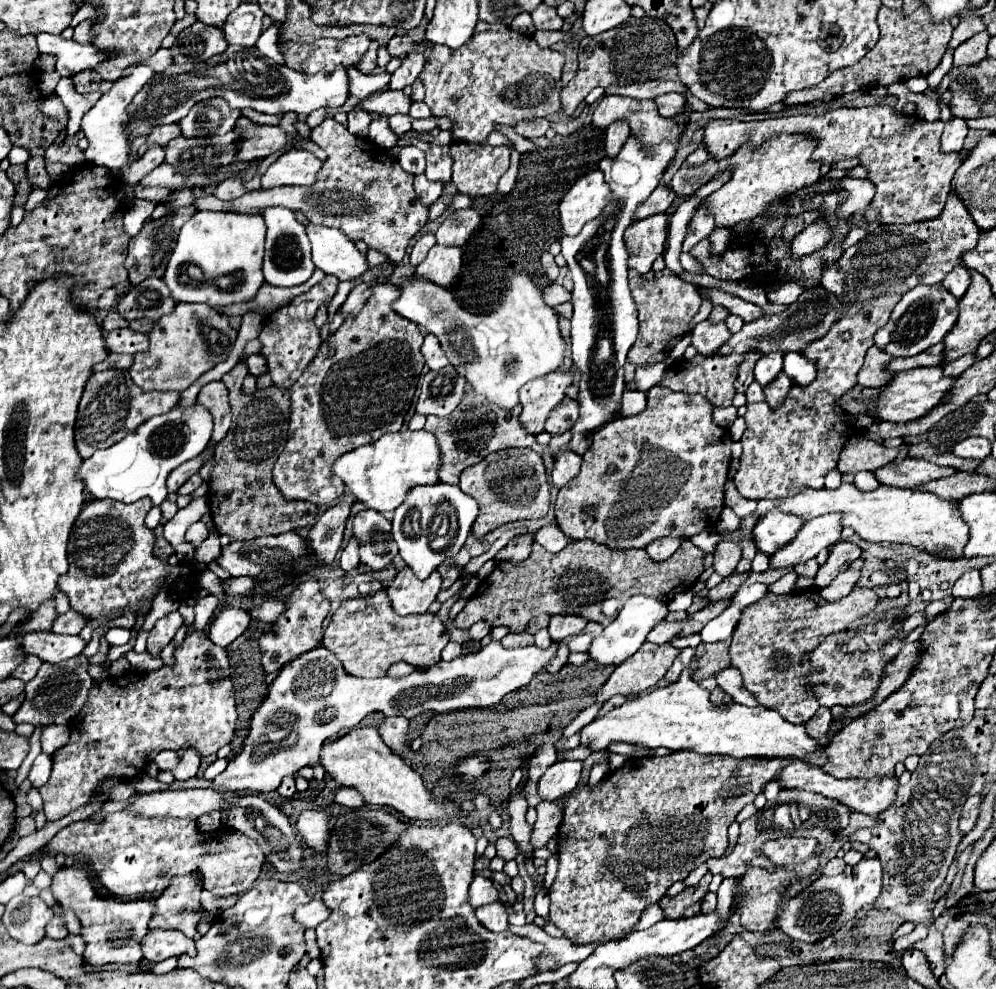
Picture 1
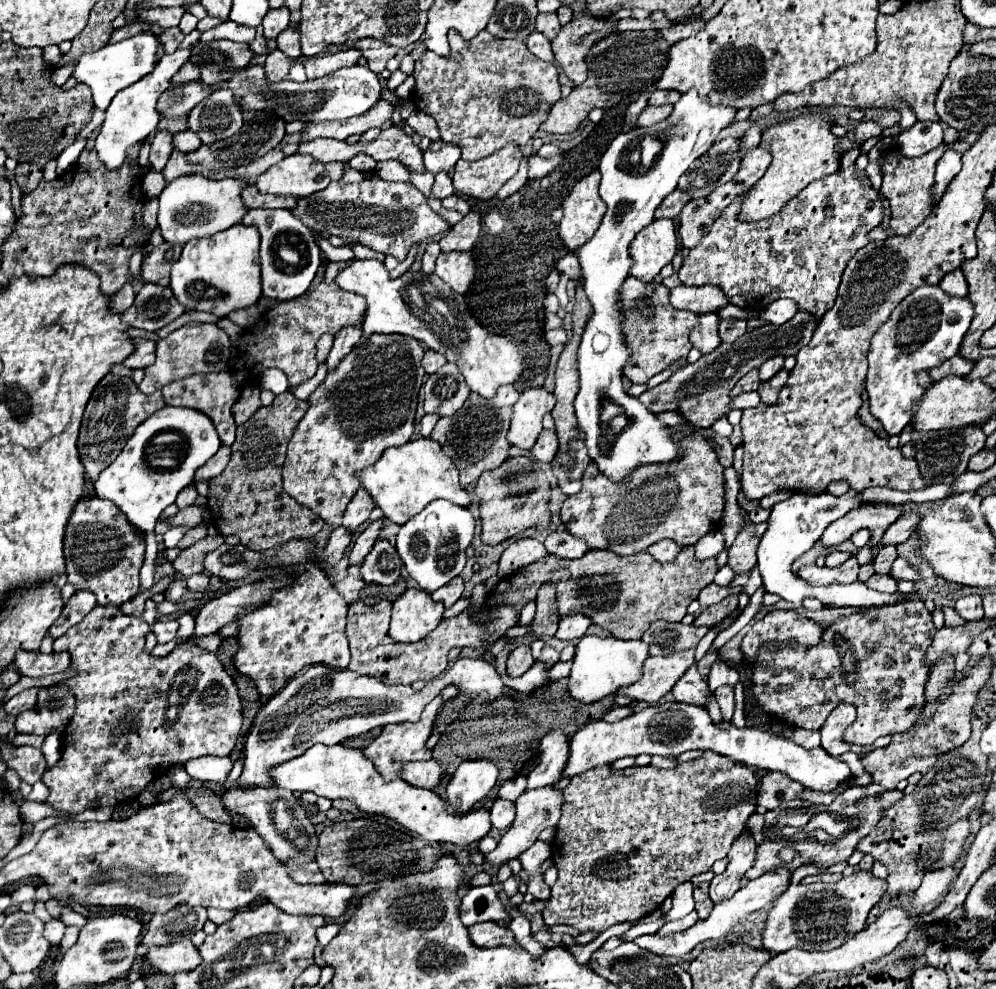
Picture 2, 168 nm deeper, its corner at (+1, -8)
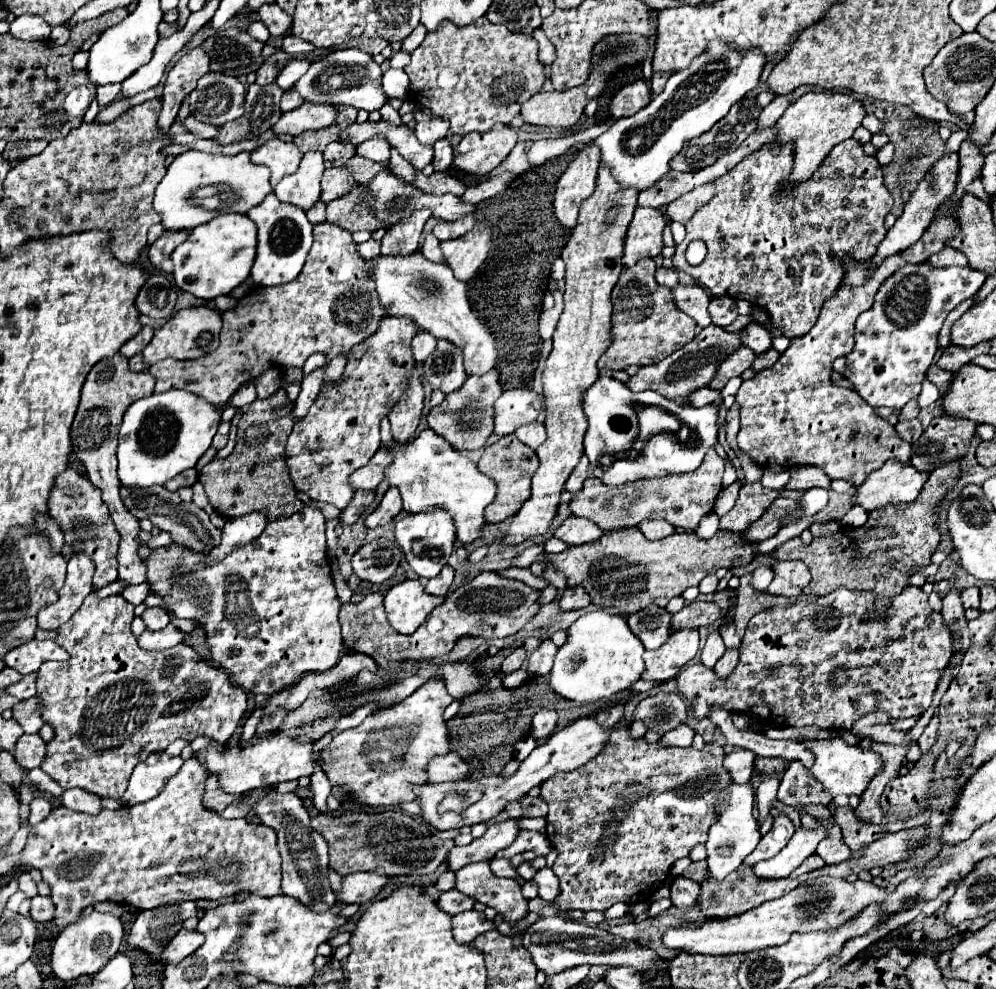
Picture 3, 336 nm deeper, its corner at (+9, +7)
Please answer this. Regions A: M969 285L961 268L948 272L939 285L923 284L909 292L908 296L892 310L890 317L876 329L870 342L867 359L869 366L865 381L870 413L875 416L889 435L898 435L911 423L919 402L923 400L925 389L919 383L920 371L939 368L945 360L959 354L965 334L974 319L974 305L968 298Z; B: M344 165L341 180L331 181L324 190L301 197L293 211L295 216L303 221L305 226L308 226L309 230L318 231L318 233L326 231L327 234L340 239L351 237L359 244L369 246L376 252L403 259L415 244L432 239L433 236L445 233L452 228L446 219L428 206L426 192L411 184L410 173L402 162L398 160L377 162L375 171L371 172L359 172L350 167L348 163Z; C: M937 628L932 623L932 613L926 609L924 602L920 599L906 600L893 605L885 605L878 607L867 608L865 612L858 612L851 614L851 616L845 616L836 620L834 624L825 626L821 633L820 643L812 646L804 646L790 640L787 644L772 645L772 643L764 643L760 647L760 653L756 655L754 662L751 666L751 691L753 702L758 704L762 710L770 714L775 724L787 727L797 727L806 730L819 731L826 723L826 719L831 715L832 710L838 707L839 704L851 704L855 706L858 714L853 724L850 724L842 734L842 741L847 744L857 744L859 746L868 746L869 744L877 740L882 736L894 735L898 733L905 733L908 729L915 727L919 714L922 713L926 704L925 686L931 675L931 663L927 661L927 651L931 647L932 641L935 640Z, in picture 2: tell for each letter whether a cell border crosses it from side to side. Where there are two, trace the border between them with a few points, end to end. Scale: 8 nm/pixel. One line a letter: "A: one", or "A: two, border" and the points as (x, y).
A: two, border (939, 284), (944, 291), (950, 294), (966, 296)
B: two, border (374, 171), (385, 180), (399, 180), (410, 183)
C: one

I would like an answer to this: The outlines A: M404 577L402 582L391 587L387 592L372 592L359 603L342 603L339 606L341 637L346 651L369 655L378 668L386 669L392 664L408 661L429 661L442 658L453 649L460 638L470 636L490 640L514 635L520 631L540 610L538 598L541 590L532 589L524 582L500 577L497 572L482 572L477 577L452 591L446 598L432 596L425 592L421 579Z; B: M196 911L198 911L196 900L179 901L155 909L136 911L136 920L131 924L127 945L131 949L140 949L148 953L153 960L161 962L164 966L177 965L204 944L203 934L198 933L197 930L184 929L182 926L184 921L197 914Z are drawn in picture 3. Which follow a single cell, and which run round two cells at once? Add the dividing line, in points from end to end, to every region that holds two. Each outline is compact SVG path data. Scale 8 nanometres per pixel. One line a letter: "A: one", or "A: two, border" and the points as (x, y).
A: two, border (384, 592), (382, 604), (387, 622), (396, 631), (404, 634), (417, 629), (445, 598)
B: two, border (183, 928), (163, 945), (159, 952), (159, 959), (161, 961)

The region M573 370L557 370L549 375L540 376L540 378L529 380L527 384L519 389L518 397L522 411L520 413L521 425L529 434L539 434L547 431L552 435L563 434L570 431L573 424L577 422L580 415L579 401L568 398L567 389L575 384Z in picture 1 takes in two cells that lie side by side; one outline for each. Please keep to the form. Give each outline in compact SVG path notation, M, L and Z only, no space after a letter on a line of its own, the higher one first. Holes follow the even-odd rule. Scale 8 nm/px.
M557 370L549 375L529 380L519 389L518 397L522 411L521 425L529 434L544 431L545 422L561 401L567 397L567 389L575 384L573 370Z
M565 397L565 399L561 401L560 407L555 408L552 415L549 415L549 419L545 422L544 431L552 435L559 435L570 431L573 424L577 422L579 415L579 401Z

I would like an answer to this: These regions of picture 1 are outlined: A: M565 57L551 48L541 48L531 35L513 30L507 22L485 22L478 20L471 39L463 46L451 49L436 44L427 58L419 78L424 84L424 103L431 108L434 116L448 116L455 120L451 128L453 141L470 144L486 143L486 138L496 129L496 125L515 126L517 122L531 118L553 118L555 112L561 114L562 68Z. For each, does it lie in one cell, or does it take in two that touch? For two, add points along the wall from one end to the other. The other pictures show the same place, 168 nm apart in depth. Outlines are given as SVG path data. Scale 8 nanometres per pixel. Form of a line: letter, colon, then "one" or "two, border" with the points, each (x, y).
A: one

